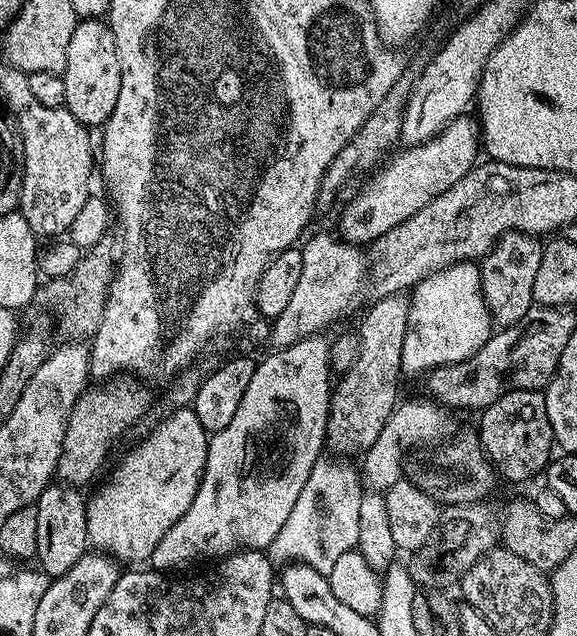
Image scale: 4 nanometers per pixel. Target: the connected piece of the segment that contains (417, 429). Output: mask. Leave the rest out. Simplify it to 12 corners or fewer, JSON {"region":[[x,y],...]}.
{"region":[[424,399],[401,402],[363,452],[362,479],[383,493],[402,478],[411,447],[447,425]]}

